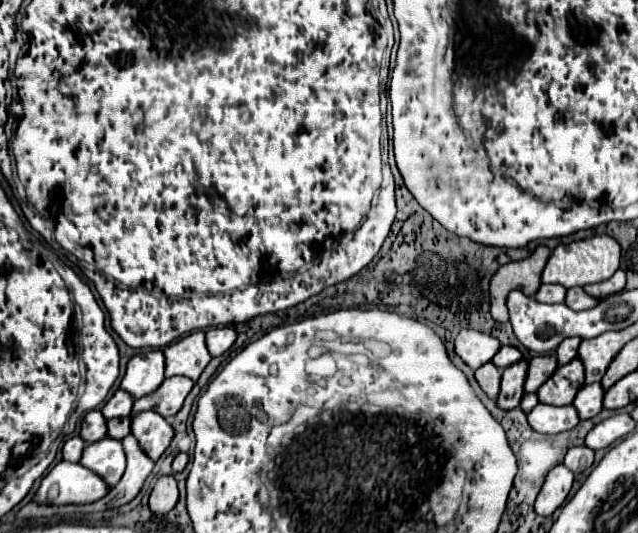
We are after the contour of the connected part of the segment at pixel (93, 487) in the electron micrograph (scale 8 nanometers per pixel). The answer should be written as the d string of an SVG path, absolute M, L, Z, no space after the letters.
M59 461L43 479L33 497L39 505L81 505L93 503L105 493L109 487L97 477L93 471L81 467L79 463Z

